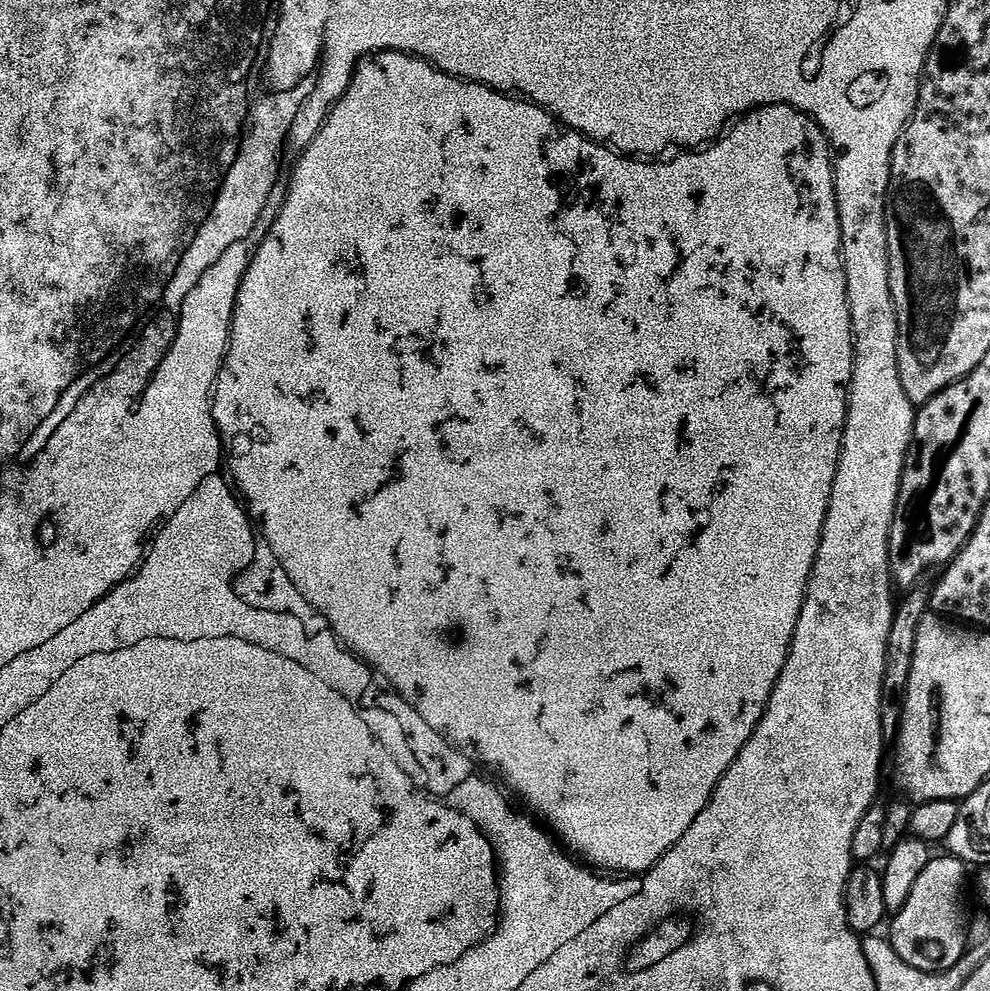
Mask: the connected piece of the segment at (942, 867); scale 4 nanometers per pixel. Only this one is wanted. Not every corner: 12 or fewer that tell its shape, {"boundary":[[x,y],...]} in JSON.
{"boundary":[[937,855],[891,944],[914,969],[943,973],[970,947],[969,865]]}

